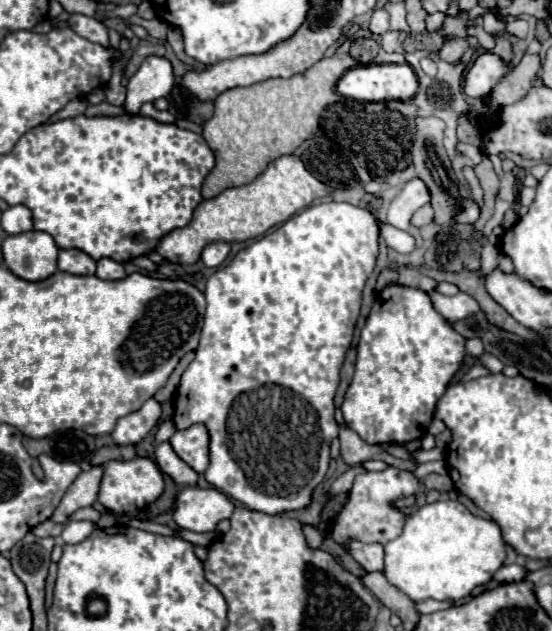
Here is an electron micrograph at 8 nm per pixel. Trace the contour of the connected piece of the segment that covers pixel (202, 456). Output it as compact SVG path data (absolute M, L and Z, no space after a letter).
M192 424L186 430L176 430L170 438L170 446L198 474L206 472L210 454L208 454L208 428L204 424Z

